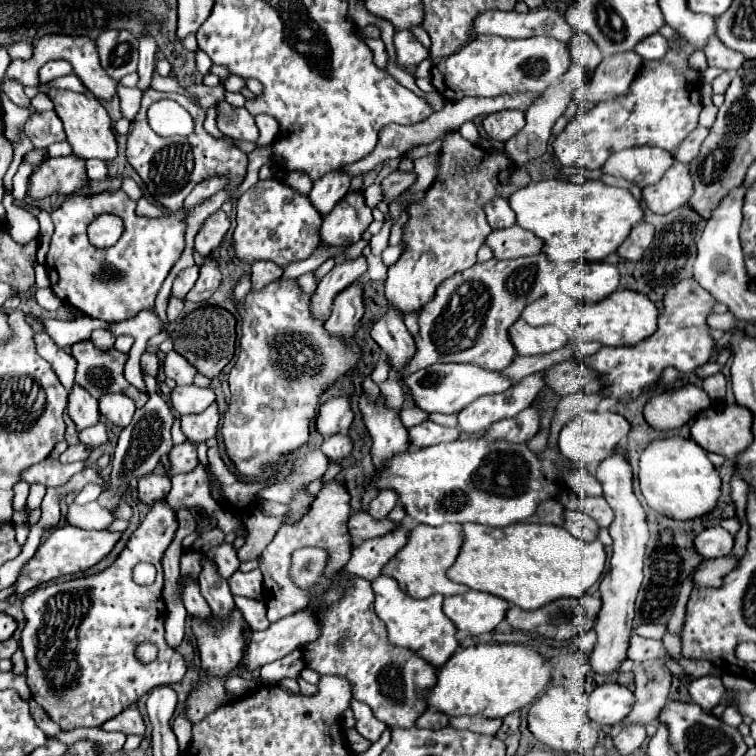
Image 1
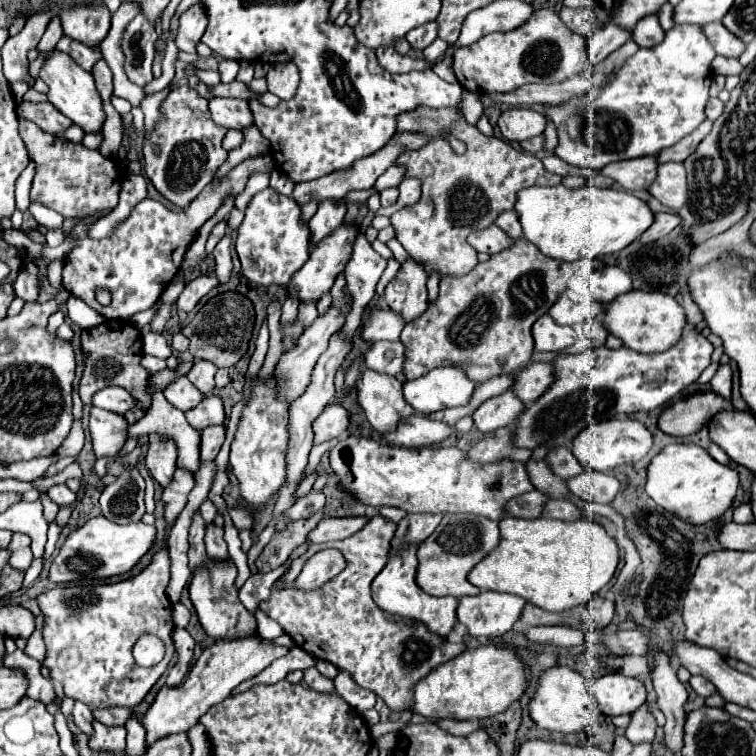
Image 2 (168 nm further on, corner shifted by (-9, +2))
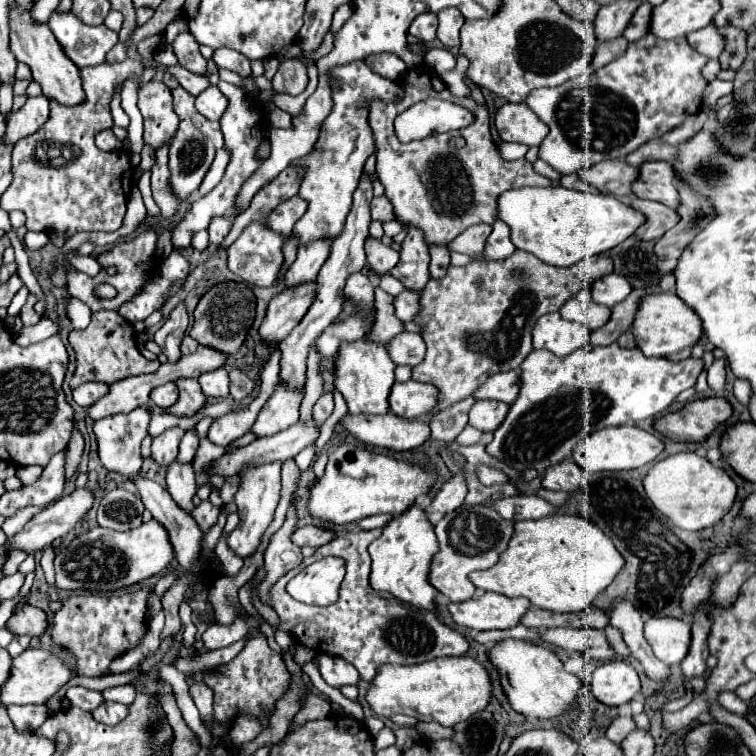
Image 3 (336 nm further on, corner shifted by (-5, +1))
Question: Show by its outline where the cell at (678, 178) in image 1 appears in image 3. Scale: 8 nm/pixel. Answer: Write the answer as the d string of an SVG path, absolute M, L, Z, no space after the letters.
M645 162L645 166L639 166L639 176L631 190L637 198L655 200L669 208L679 206L675 172L669 162Z

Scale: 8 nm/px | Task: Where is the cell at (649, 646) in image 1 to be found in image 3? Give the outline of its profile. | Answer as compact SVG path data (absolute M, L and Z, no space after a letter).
M551 628L539 630L539 640L559 646L563 650L581 652L585 658L593 660L611 660L615 658L613 648L609 646L605 634L593 628Z

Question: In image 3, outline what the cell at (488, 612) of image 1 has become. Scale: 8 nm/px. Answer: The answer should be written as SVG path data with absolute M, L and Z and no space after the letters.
M483 592L477 598L471 598L471 600L465 600L465 602L459 602L459 604L449 604L449 612L451 612L453 620L459 626L465 626L465 628L507 630L507 628L513 628L513 626L519 624L521 616L529 610L529 606L531 604L527 602L527 598L507 598L507 596L501 596L497 592Z

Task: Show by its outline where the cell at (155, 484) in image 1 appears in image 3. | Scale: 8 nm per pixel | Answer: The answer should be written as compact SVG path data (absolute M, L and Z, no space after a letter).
M173 426L173 428L167 428L165 432L161 432L157 438L153 438L153 446L151 446L153 460L157 460L163 466L169 466L169 462L173 462L177 456L177 446L179 446L183 434L185 434L185 430Z

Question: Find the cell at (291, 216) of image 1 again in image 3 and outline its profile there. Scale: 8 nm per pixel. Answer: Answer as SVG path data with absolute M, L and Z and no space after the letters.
M253 222L249 224L247 230L243 230L243 234L229 246L227 250L227 268L237 274L241 280L245 280L247 284L255 284L255 286L273 286L279 274L279 268L283 264L283 252L281 252L281 244L283 244L283 236L275 234L273 230L269 230L265 226L265 222Z

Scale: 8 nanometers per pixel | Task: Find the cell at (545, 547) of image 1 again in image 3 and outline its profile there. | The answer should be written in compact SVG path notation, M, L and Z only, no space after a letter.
M555 514L541 520L515 522L515 534L499 562L469 578L481 590L503 596L525 596L533 606L551 612L581 612L603 592L625 560L601 530L581 516Z

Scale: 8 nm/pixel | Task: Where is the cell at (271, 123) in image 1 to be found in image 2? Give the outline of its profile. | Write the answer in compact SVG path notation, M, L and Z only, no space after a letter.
M253 125L249 129L245 129L243 133L245 137L245 143L241 143L235 151L229 151L229 159L225 161L225 165L219 167L217 175L215 177L221 177L221 175L227 175L227 171L231 171L237 163L241 163L243 159L249 159L249 157L257 157L257 155L263 155L269 151L269 141L259 133L259 129Z

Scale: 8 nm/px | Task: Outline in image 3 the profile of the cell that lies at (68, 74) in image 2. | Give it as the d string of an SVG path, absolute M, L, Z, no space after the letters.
M11 6L9 10L9 28L11 28L11 44L9 50L15 54L15 58L31 68L33 80L41 84L43 94L47 98L53 98L65 106L75 106L85 100L85 92L81 88L79 68L65 56L59 42L53 38L53 32L47 24L39 24L31 18L29 10L21 10L19 6Z

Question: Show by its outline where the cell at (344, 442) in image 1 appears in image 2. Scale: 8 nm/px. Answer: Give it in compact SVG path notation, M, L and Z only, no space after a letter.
M347 435L331 449L331 467L337 473L343 491L351 493L365 505L399 507L407 513L473 513L501 521L505 505L533 491L533 483L521 461L497 461L479 465L459 447L421 447L405 449L383 445L373 439Z

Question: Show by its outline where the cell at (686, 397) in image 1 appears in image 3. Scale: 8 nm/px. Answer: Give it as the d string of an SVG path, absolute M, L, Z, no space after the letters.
M725 398L691 400L679 412L661 416L655 422L655 430L675 442L703 442L719 424L727 422L731 414L733 408Z

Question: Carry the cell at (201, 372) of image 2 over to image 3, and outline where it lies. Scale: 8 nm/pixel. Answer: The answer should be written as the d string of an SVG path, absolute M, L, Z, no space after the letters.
M225 368L201 374L197 380L199 380L199 384L201 384L201 388L203 388L203 392L207 396L213 396L213 398L227 398L227 396L231 396L229 394L229 376L227 376Z

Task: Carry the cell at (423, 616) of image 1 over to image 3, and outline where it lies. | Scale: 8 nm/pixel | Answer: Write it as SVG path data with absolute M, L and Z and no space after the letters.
M413 504L399 516L393 516L389 524L383 526L381 536L371 542L371 586L375 590L391 592L395 598L409 602L423 610L435 610L435 594L437 590L429 584L429 568L431 560L437 554L437 536L433 524L429 522L425 510Z

